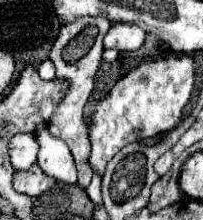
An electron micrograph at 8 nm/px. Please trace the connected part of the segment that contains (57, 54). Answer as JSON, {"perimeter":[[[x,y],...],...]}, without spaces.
{"perimeter":[[[80,16],[60,28],[60,34],[50,52],[50,60],[56,66],[56,76],[70,80],[70,90],[68,90],[66,98],[62,100],[62,104],[58,106],[54,118],[50,120],[48,130],[52,136],[56,136],[68,144],[68,148],[74,156],[74,162],[76,162],[76,170],[78,170],[78,184],[84,188],[90,184],[90,178],[92,178],[92,168],[88,164],[90,138],[88,138],[88,126],[84,122],[84,106],[94,88],[94,76],[102,62],[102,50],[104,50],[102,40],[108,34],[108,30],[110,30],[108,22],[94,22],[92,16]]]}

